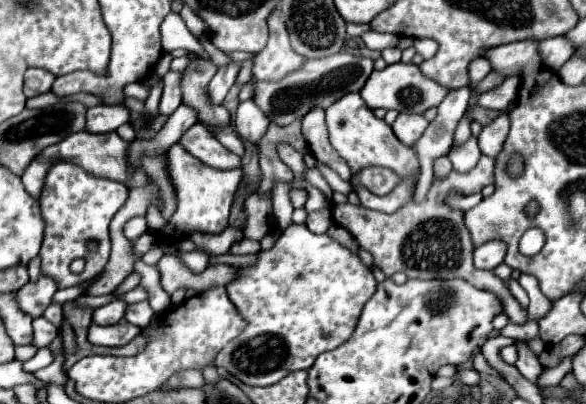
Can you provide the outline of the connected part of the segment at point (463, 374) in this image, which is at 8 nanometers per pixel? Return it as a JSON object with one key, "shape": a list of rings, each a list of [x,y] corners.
{"shape":[[[457,368],[457,376],[455,376],[461,384],[467,384],[467,386],[475,386],[479,384],[479,374],[473,370],[473,368]]]}

